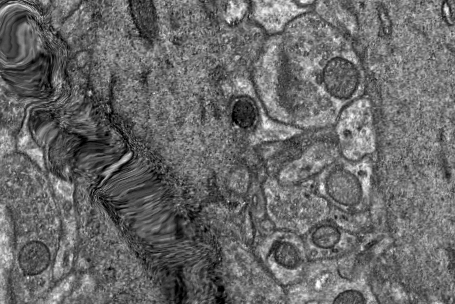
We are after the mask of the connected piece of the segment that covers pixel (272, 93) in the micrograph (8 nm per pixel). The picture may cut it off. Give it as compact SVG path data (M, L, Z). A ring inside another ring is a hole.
M282 33L268 35L251 67L250 78L268 116L275 121L292 124L292 114L282 95L284 75Z

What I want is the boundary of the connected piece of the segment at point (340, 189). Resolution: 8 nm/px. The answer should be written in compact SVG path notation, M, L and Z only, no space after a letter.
M339 155L313 178L316 181L315 193L325 198L330 205L351 214L369 210L375 182L375 158L365 155L358 161L350 161Z

